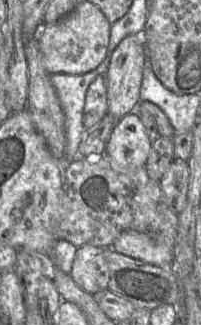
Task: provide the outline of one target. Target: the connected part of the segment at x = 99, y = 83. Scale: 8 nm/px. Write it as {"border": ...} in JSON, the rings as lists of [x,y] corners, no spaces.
{"border":[[[99,75],[89,85],[83,114],[83,125],[86,131],[96,127],[108,113],[107,79]]]}

